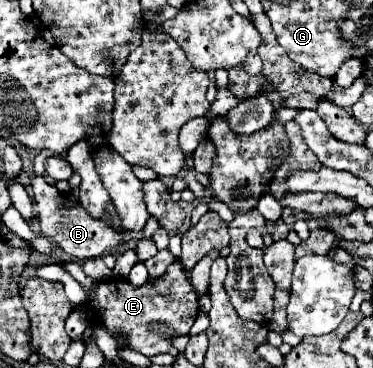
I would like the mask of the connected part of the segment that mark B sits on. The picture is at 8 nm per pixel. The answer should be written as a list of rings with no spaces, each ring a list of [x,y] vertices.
[[[32,176],[30,190],[34,194],[34,206],[38,212],[36,216],[38,216],[42,234],[52,238],[68,256],[78,258],[78,260],[96,258],[96,256],[102,256],[104,252],[108,252],[120,244],[122,232],[116,230],[112,226],[112,222],[90,216],[78,200],[74,200],[70,194],[60,194],[56,190],[56,186],[48,184],[42,176]]]

